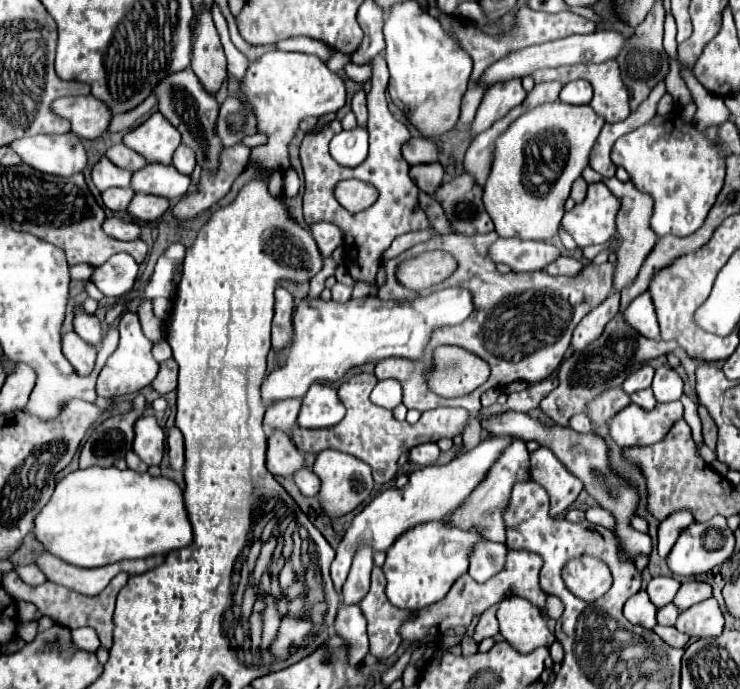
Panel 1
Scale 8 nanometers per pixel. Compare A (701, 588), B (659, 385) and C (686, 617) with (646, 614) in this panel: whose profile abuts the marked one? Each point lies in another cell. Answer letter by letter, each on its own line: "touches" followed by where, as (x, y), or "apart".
A: apart
B: apart
C: apart

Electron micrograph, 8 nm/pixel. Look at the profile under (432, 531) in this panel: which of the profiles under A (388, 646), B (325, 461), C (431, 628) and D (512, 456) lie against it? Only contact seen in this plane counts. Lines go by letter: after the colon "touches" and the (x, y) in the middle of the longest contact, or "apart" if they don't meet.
A: touches (388, 597)
B: apart
C: touches (443, 596)
D: touches (468, 527)

